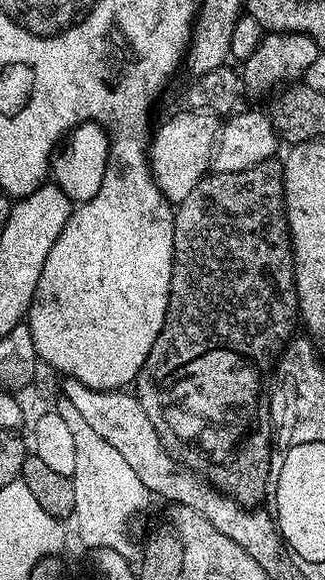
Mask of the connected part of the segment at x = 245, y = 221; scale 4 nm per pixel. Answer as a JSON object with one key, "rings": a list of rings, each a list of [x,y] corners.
{"rings":[[[273,158],[265,159],[264,162],[252,165],[248,169],[240,169],[236,173],[214,171],[200,180],[182,202],[177,204],[174,213],[174,272],[170,278],[170,300],[166,320],[144,365],[138,371],[136,380],[136,394],[140,405],[144,405],[144,413],[148,413],[148,421],[152,421],[152,425],[155,426],[159,440],[167,453],[178,463],[201,475],[207,483],[213,484],[223,494],[247,508],[257,508],[265,495],[267,498],[268,484],[272,479],[271,448],[258,447],[258,439],[254,436],[254,427],[267,426],[268,423],[264,414],[262,378],[265,375],[267,378],[271,374],[272,357],[277,357],[285,351],[287,343],[295,334],[294,322],[297,324],[300,319],[298,290],[294,288],[294,247],[290,243],[290,226],[286,220],[286,190],[282,168],[283,164],[277,158]]]}

